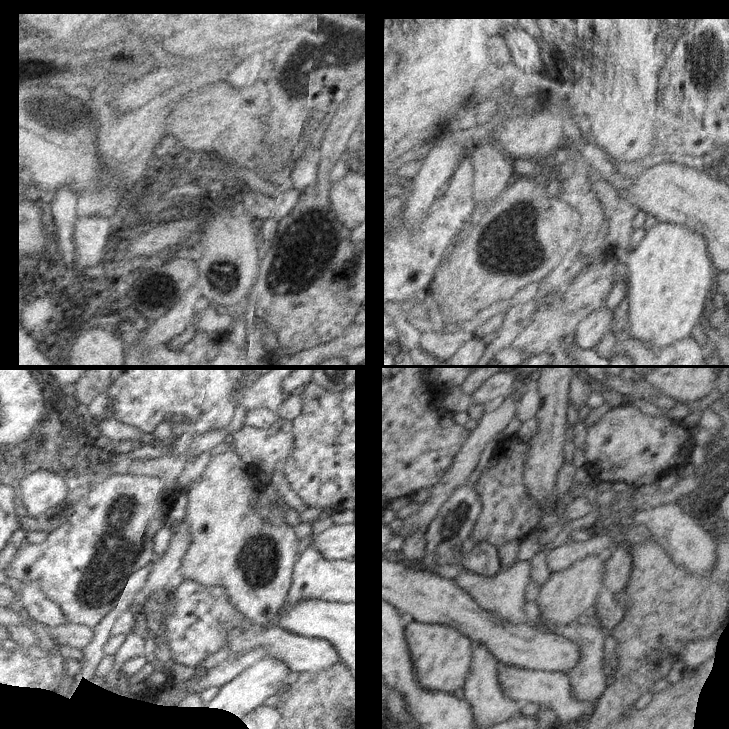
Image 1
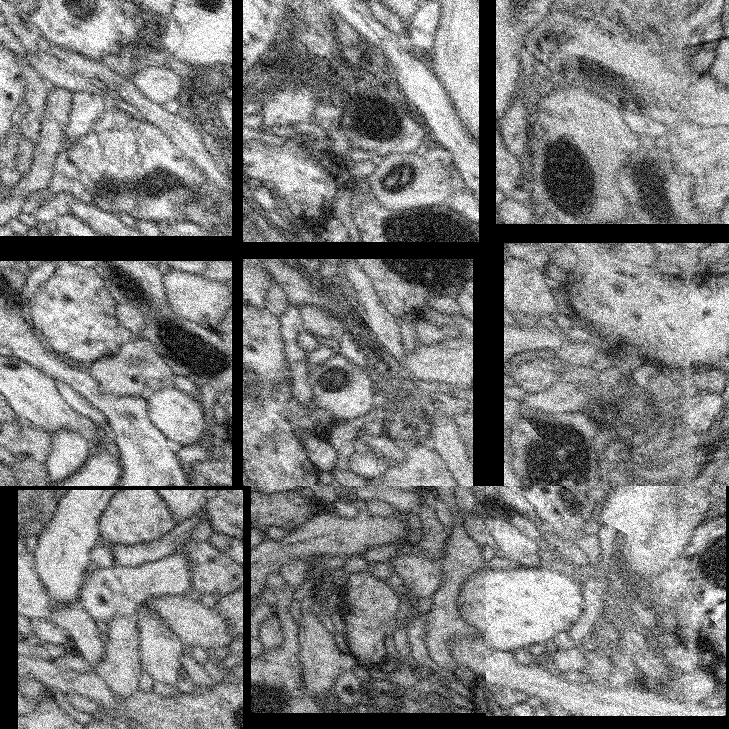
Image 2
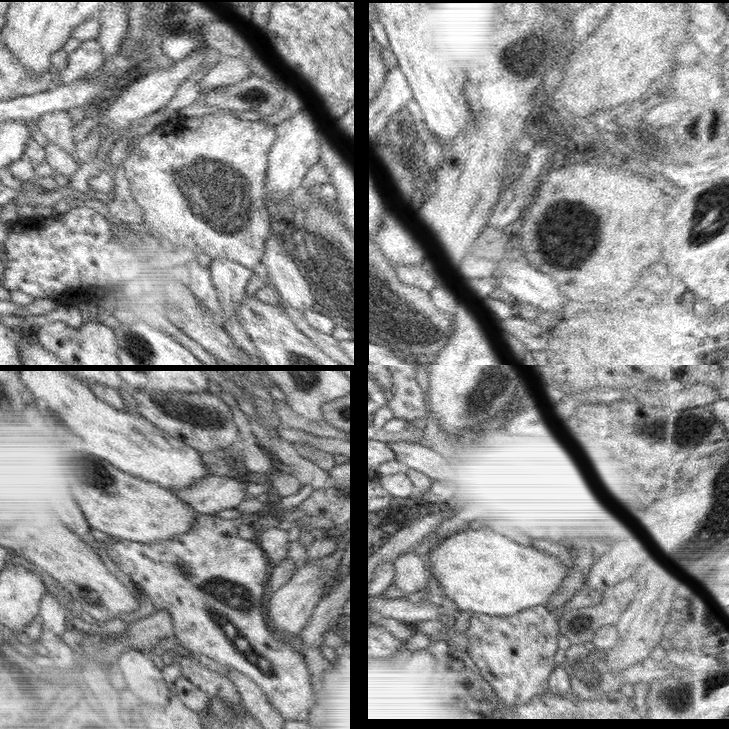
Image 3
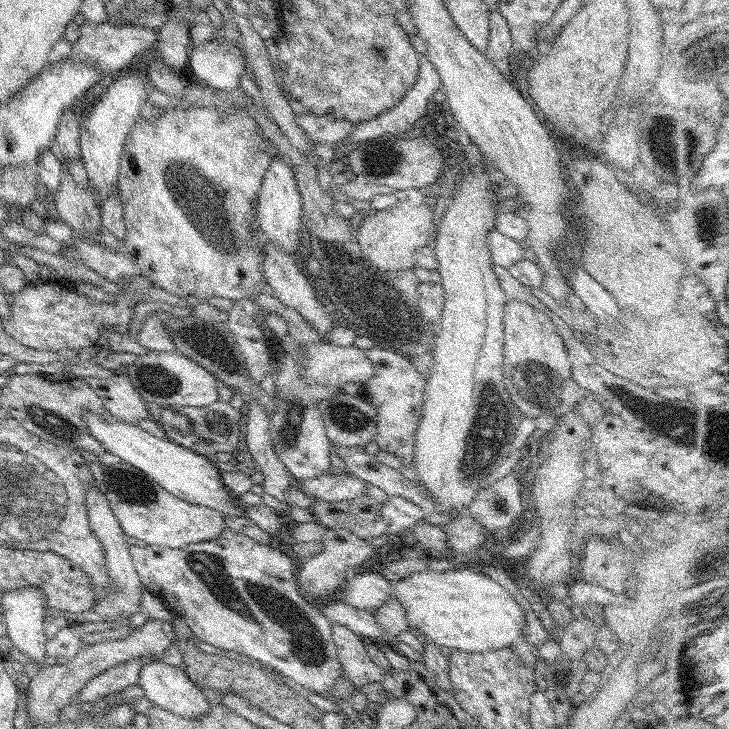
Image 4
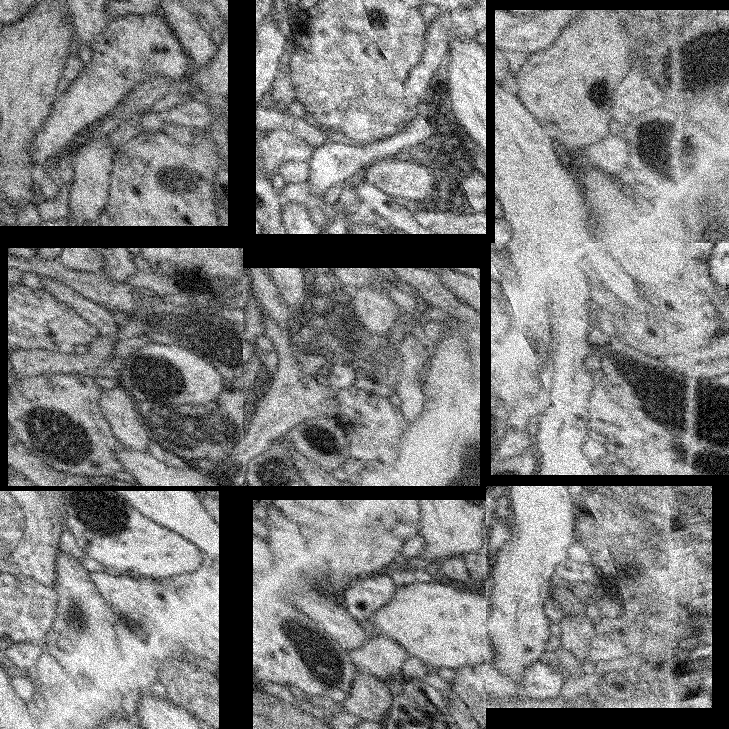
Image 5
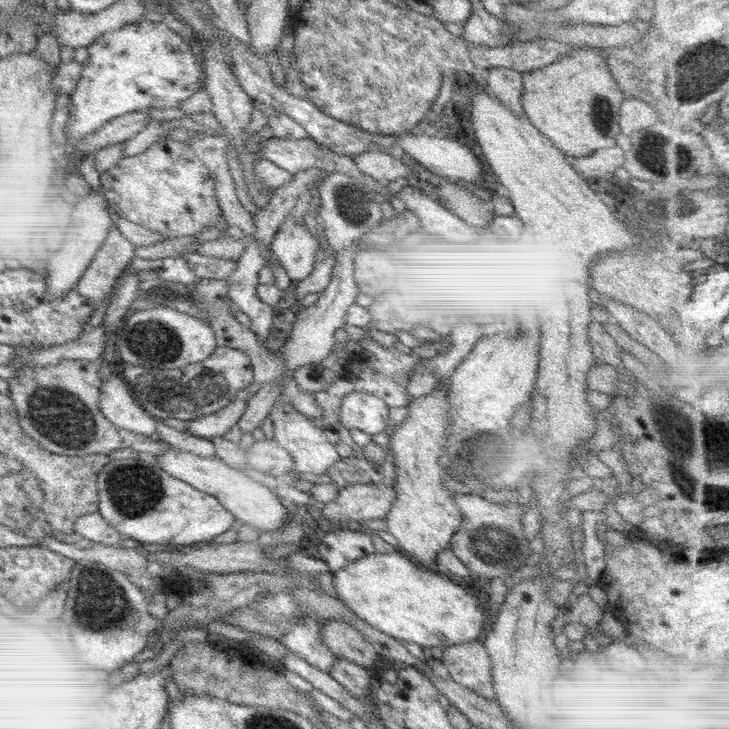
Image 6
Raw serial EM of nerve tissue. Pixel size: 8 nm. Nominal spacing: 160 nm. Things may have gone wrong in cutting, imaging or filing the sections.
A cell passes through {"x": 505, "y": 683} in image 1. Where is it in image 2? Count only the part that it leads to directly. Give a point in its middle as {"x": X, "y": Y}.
{"x": 119, "y": 668}

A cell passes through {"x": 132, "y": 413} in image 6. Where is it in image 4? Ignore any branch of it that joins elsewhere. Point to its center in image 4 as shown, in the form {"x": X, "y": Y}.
{"x": 120, "y": 399}

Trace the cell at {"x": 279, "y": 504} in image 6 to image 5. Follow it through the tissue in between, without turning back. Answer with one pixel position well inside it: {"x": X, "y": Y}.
{"x": 161, "y": 497}

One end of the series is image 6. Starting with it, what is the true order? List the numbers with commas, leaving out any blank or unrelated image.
6, 5, 4, 3, 2, 1

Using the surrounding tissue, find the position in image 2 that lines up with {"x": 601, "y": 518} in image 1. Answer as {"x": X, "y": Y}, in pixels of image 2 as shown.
{"x": 289, "y": 611}

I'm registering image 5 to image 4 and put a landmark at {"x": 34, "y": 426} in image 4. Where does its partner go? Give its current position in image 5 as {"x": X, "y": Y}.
{"x": 23, "y": 438}

